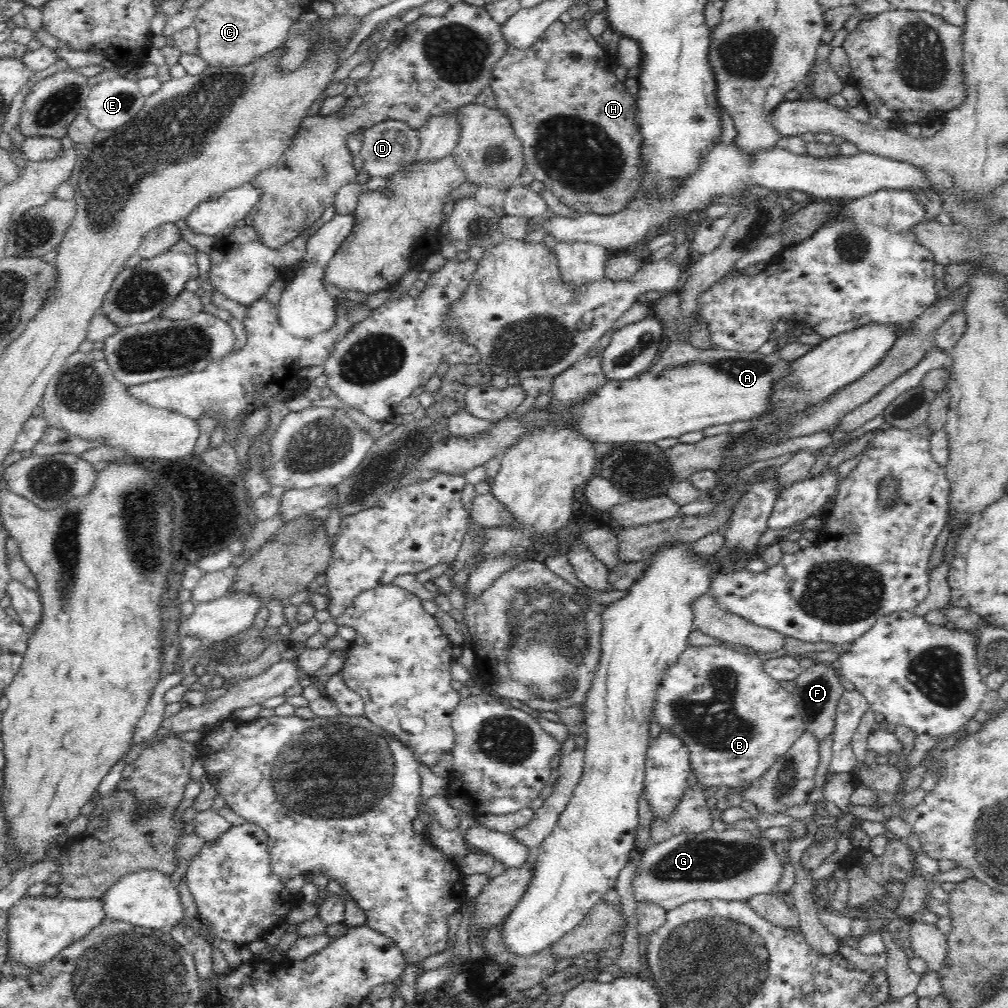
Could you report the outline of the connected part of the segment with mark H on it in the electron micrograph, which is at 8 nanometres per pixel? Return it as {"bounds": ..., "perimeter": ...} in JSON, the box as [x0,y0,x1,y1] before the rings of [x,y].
{"bounds":[489,18,646,216],"perimeter":[[[564,18],[550,24],[546,32],[530,48],[508,48],[506,54],[494,64],[494,70],[491,72],[491,83],[489,84],[493,90],[491,103],[510,119],[514,135],[520,138],[522,149],[524,149],[525,169],[535,180],[542,182],[546,190],[552,191],[561,203],[578,214],[595,213],[600,216],[609,216],[625,210],[634,196],[640,192],[642,180],[646,174],[644,160],[640,155],[644,138],[642,138],[639,130],[640,124],[637,123],[635,117],[638,110],[636,96],[626,90],[626,85],[616,79],[614,72],[609,71],[614,57],[598,44],[586,26],[578,19]]]}

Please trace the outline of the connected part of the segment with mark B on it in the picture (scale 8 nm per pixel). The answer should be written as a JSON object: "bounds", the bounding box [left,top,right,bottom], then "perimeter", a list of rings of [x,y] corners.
{"bounds":[651,645,807,794],"perimeter":[[[690,645],[678,656],[676,664],[663,672],[651,720],[684,743],[690,751],[690,771],[704,789],[728,786],[735,794],[741,794],[748,781],[757,779],[776,764],[807,731],[792,694],[768,675],[764,664],[765,658],[755,652],[742,654],[724,645]]]}

